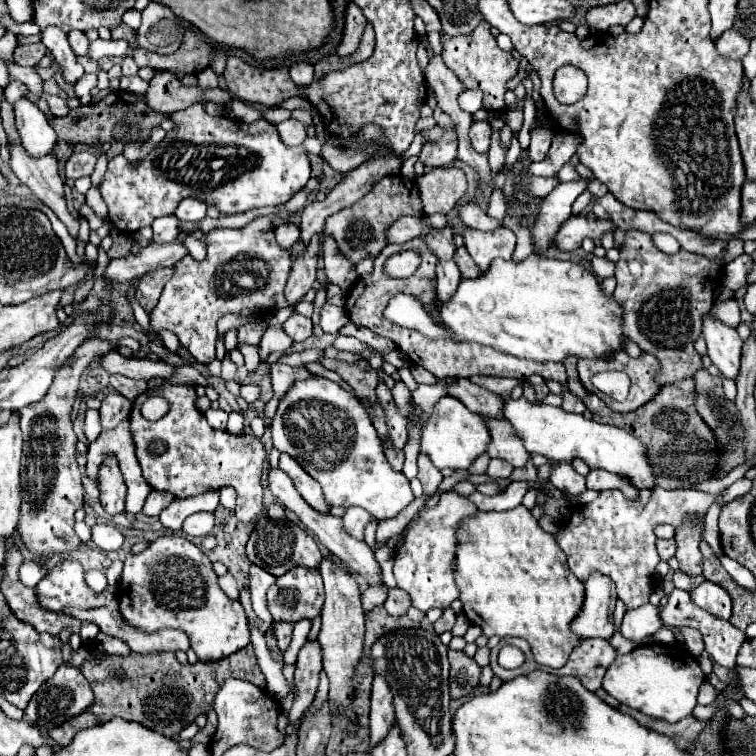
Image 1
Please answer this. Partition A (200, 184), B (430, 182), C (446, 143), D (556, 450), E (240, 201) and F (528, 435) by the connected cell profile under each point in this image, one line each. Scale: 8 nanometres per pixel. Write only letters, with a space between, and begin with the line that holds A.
A E
B
C
D F

